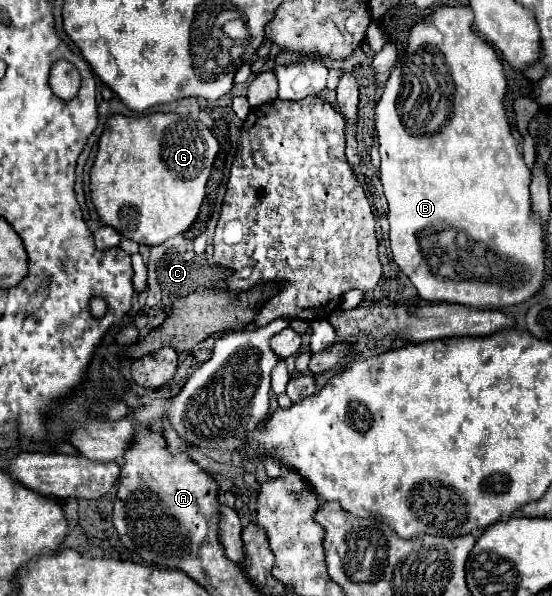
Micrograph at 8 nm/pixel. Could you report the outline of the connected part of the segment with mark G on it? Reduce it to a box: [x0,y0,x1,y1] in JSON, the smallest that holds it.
[90,113,218,247]

